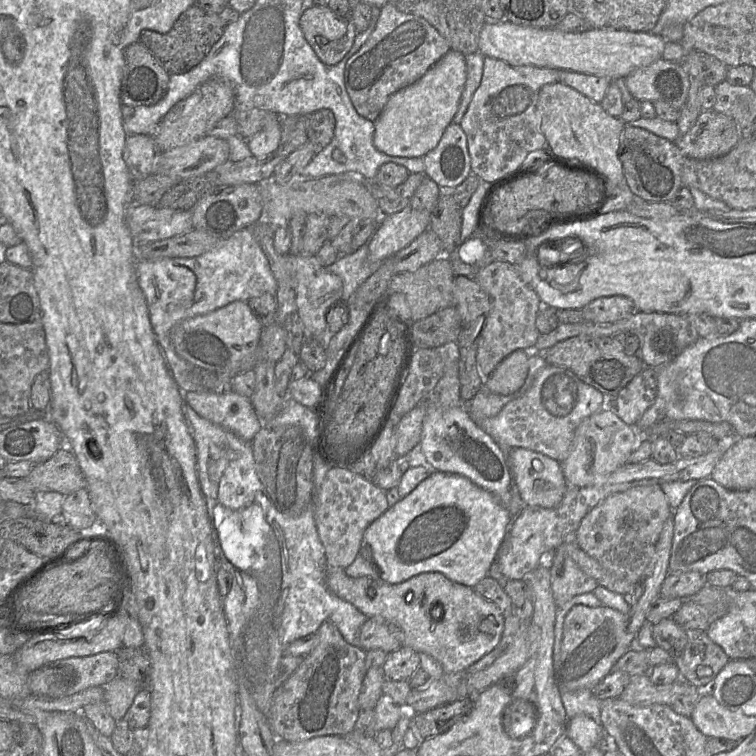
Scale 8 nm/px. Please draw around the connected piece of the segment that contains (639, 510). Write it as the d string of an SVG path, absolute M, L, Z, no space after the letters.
M661 485L634 486L612 494L588 512L571 539L611 574L637 583L655 553L664 523L672 512Z

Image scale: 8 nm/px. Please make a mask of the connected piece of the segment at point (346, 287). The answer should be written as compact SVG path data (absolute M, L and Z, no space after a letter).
M369 240L352 253L339 256L333 264L326 267L341 279L343 285L341 299L345 302L383 263L369 260L368 242Z

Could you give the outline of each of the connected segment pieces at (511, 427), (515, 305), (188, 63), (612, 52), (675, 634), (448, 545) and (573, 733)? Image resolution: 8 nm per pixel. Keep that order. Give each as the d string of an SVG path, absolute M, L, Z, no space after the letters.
M548 364L522 395L508 402L496 416L482 420L479 427L500 447L526 448L562 462L570 453L574 432L581 421L606 406L607 398L602 392L581 381L569 369Z
M493 260L478 271L474 280L489 295L491 301L476 354L479 371L487 377L513 351L533 351L540 336L536 328L536 318L543 305L537 293L522 280L513 264Z
M192 5L179 16L170 31L161 34L152 30L143 30L138 41L150 50L169 75L181 74L204 59L212 46L220 39L223 31L218 15L206 13L197 5Z
M487 21L479 38L479 52L485 57L503 60L513 66L535 66L564 69L578 73L606 77L610 80L625 78L636 69L649 66L662 58L666 41L651 32L633 32L623 29L590 29L580 33L563 32L553 28L535 28L509 21Z
M672 617L662 619L657 624L653 624L652 634L657 646L667 651L673 658L677 666L680 678L699 689L699 697L702 694L711 693L713 680L723 667L729 662L729 657L725 651L707 635L706 631L700 629L685 629L678 625Z
M438 471L420 482L407 496L389 507L364 531L359 554L377 569L379 577L390 584L397 584L426 572L437 572L449 580L474 588L486 575L505 539L511 519L509 510L493 495L468 478Z
M578 714L568 720L566 734L582 752L598 745L603 739L606 740L606 751L617 749L614 738L606 736L602 725L585 714Z

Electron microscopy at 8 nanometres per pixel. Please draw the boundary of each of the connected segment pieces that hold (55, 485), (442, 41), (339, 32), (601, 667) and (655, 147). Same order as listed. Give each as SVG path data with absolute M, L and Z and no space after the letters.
M64 445L48 460L35 464L25 480L34 492L54 491L64 496L86 488L86 480L74 454Z
M387 2L380 8L373 32L349 58L344 69L345 88L355 110L362 117L374 122L393 93L416 82L449 51L451 47L448 41L424 18L403 13Z
M326 5L306 9L300 16L299 27L304 38L325 65L335 65L350 50L357 33L347 15L338 15Z
M575 605L569 610L564 621L560 654L559 657L556 657L556 661L553 661L554 678L559 690L591 690L605 676L610 674L617 660L633 647L635 641L635 639L629 640L626 622L627 615L605 605L599 607Z
M625 124L620 135L618 155L627 185L635 199L668 203L683 187L681 175L686 157L675 142L659 137L645 129Z

